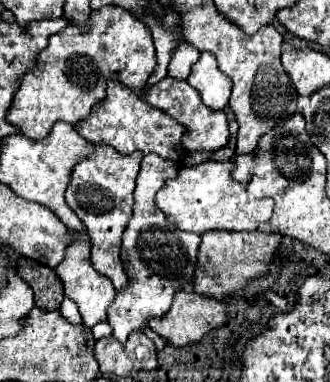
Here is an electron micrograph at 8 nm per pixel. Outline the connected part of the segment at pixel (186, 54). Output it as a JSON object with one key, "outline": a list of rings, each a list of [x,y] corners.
{"outline":[[[181,42],[175,52],[173,52],[173,60],[169,62],[169,76],[177,78],[177,80],[187,80],[191,74],[193,64],[199,58],[199,50],[187,42]]]}

